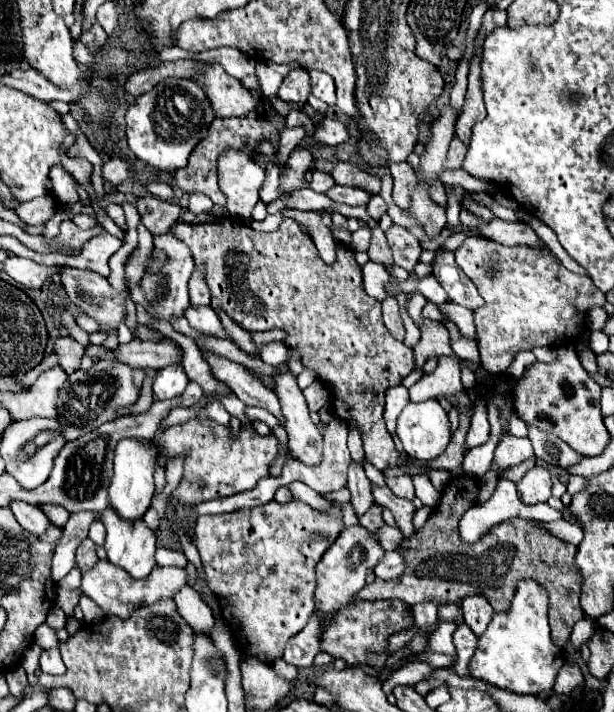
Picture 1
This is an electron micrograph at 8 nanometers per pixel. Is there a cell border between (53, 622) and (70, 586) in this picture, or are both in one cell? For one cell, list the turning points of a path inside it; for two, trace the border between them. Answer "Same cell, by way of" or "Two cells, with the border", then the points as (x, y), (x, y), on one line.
Two cells, with the border (55, 604), (57, 604), (66, 613), (67, 618)

